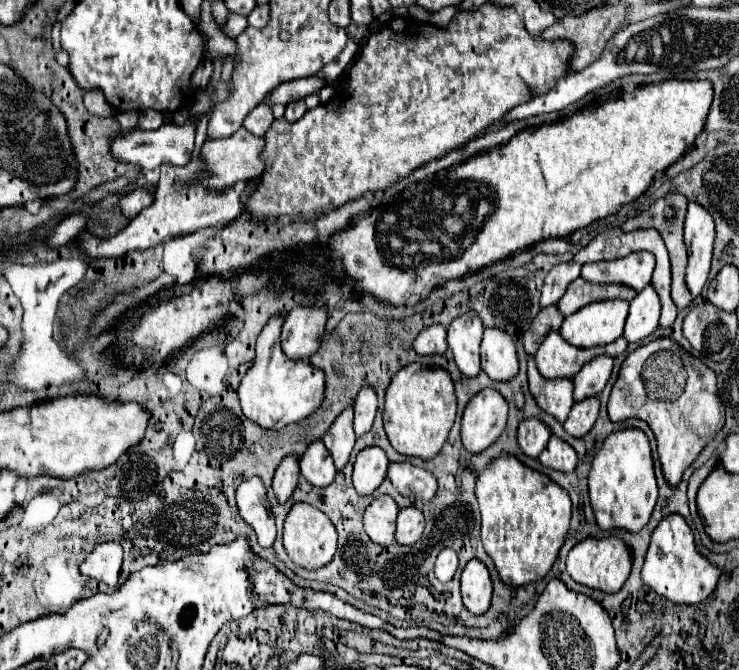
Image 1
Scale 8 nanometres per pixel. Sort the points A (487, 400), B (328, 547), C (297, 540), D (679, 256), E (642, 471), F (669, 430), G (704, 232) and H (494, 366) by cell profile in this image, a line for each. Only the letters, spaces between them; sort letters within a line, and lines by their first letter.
A
B C
D
E
F
G
H

